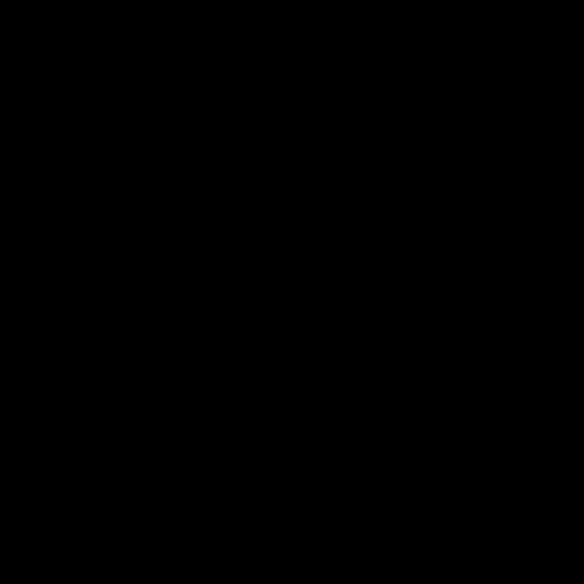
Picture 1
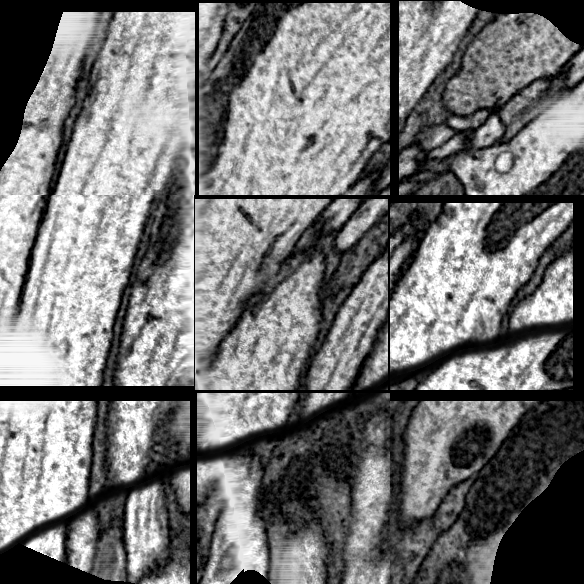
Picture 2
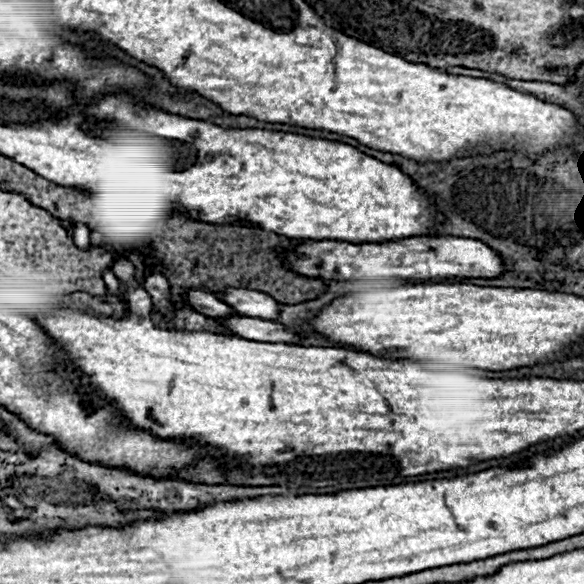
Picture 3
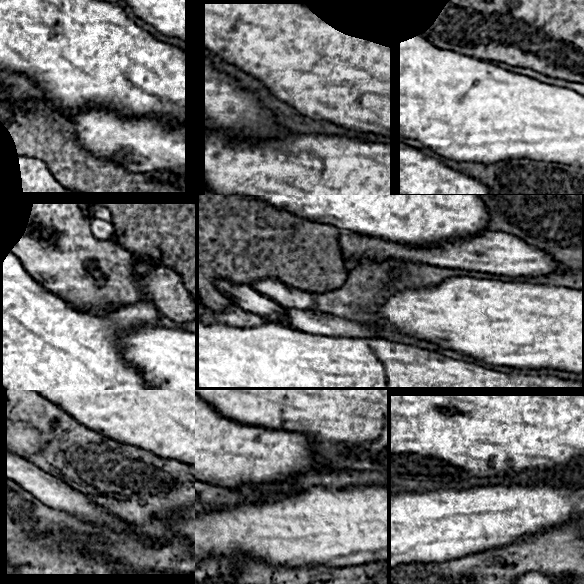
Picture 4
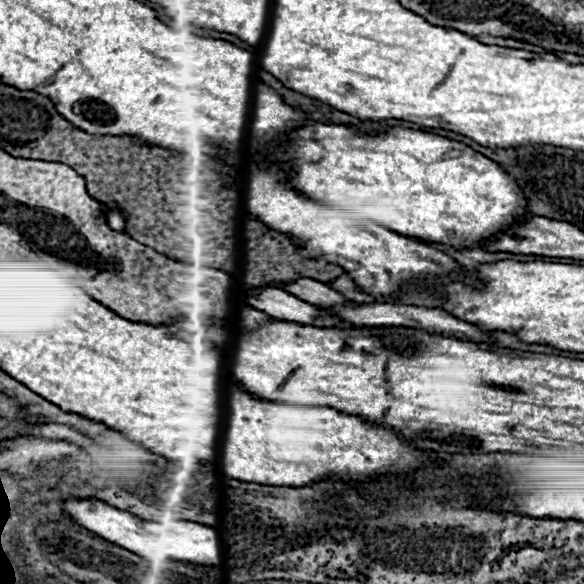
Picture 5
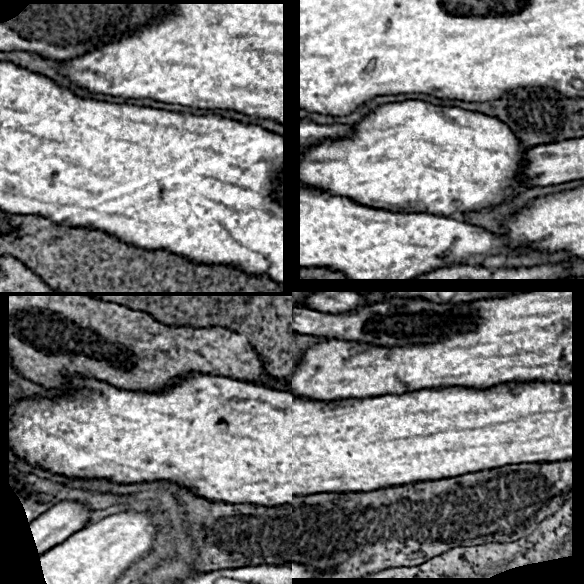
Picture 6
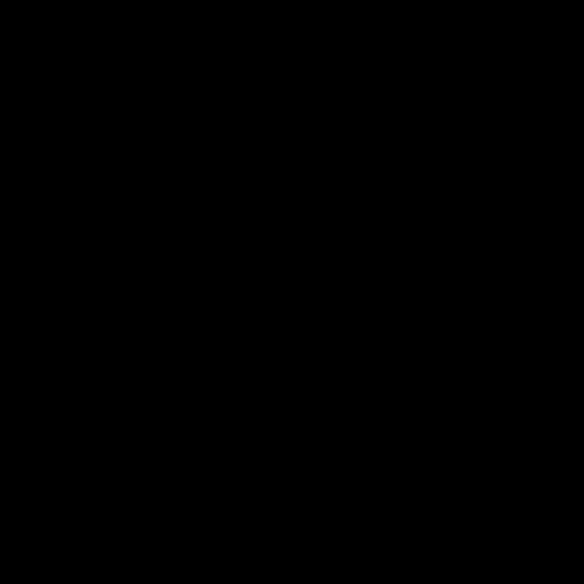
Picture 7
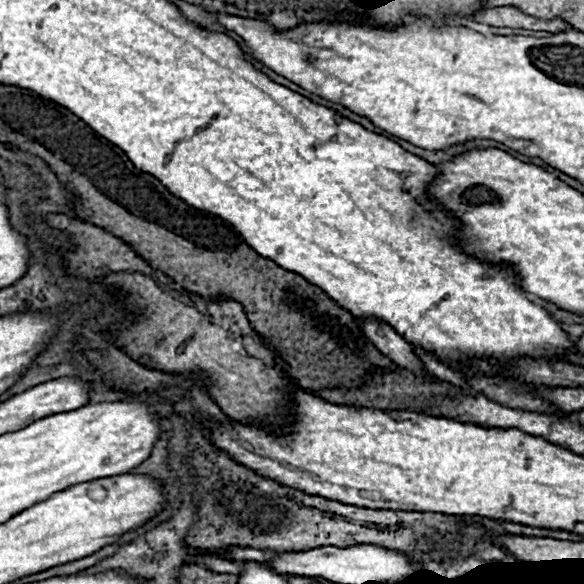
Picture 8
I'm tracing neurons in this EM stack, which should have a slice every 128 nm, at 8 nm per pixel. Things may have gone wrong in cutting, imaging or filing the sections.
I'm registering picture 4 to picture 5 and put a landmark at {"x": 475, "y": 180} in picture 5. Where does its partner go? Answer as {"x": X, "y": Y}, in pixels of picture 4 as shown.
{"x": 468, "y": 200}

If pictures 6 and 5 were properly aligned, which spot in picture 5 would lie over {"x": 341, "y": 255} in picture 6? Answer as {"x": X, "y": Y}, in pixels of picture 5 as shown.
{"x": 347, "y": 264}

